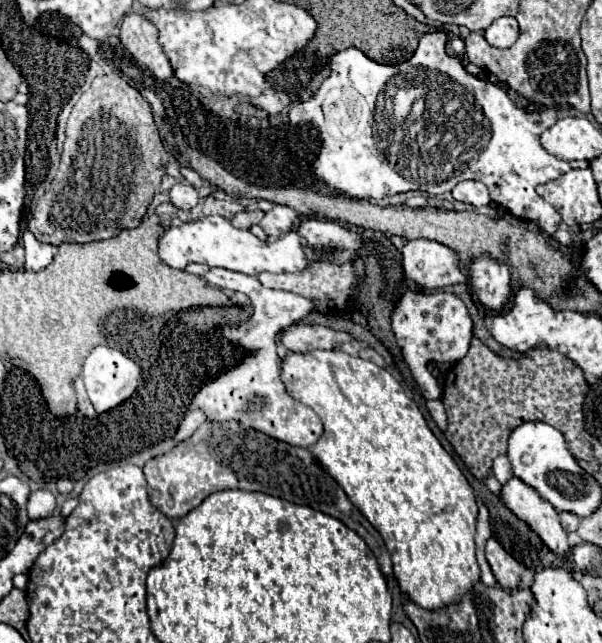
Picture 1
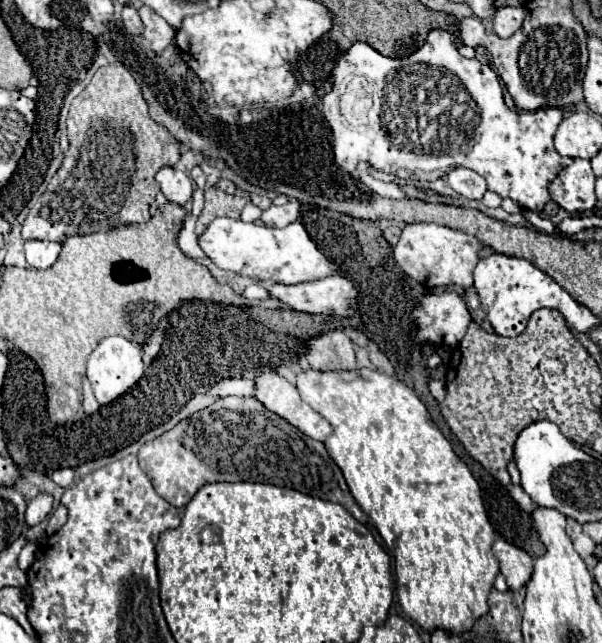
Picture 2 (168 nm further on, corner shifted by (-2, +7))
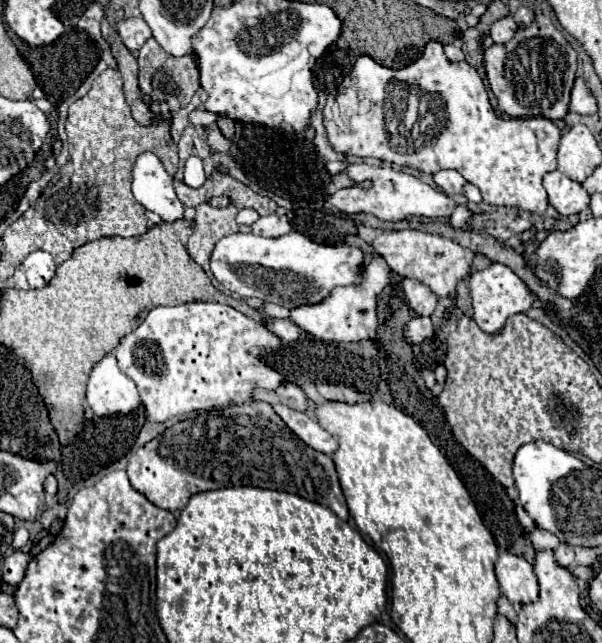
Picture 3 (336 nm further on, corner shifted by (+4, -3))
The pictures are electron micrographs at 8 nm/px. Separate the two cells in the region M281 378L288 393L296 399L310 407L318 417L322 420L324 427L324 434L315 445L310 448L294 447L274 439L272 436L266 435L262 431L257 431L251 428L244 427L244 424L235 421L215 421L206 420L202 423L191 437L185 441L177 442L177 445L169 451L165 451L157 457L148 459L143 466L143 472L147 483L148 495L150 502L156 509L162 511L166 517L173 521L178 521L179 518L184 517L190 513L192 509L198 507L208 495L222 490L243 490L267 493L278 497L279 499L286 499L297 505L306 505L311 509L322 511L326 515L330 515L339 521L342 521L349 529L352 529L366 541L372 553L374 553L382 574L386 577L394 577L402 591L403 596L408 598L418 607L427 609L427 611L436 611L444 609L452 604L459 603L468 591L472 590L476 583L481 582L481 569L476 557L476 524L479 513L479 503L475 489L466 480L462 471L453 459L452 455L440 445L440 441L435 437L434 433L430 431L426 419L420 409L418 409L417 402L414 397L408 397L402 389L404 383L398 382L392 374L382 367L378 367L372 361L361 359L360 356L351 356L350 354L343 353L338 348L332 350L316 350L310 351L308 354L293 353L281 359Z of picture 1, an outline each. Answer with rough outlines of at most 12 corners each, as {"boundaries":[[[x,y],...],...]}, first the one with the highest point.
{"boundaries":[[[338,348],[281,359],[309,448],[427,611],[476,583],[479,503],[414,397]],[[206,420],[148,459],[175,522],[216,491],[267,493],[339,519],[393,576],[382,536],[309,448]]]}

